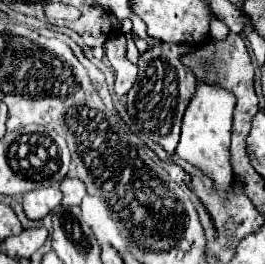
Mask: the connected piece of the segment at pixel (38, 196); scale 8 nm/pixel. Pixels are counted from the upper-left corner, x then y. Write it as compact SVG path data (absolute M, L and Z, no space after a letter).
M49 186L49 188L37 188L23 196L23 210L29 220L41 220L47 214L51 214L59 202L61 202L61 190Z

